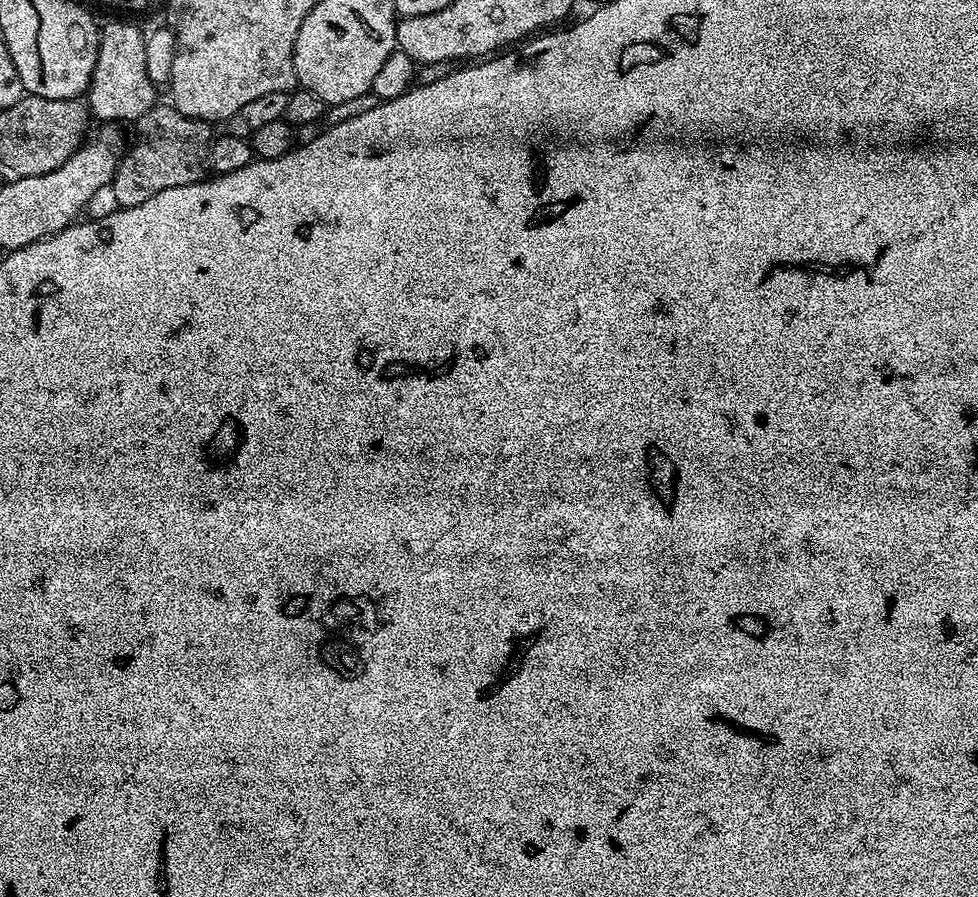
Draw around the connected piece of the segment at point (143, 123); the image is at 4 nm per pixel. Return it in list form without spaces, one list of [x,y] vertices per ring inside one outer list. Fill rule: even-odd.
[[[157,106],[140,117],[136,141],[119,161],[116,177],[112,179],[114,198],[120,208],[133,208],[158,194],[158,190],[170,190],[170,186],[195,184],[206,168],[209,143],[213,139],[209,125],[203,120],[184,116],[175,107]]]

